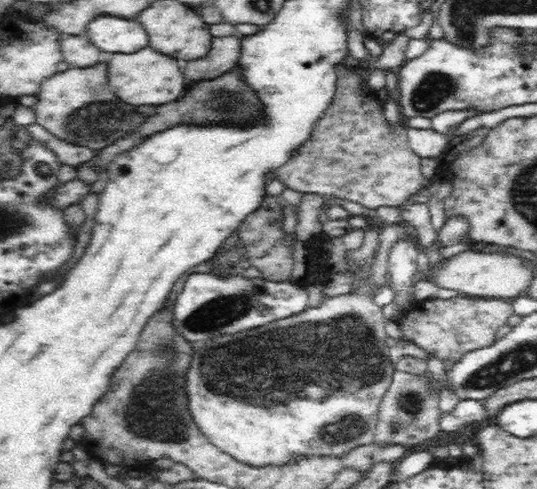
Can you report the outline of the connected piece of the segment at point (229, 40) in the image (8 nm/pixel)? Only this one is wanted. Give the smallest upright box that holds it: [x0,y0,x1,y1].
[189,36,245,78]

